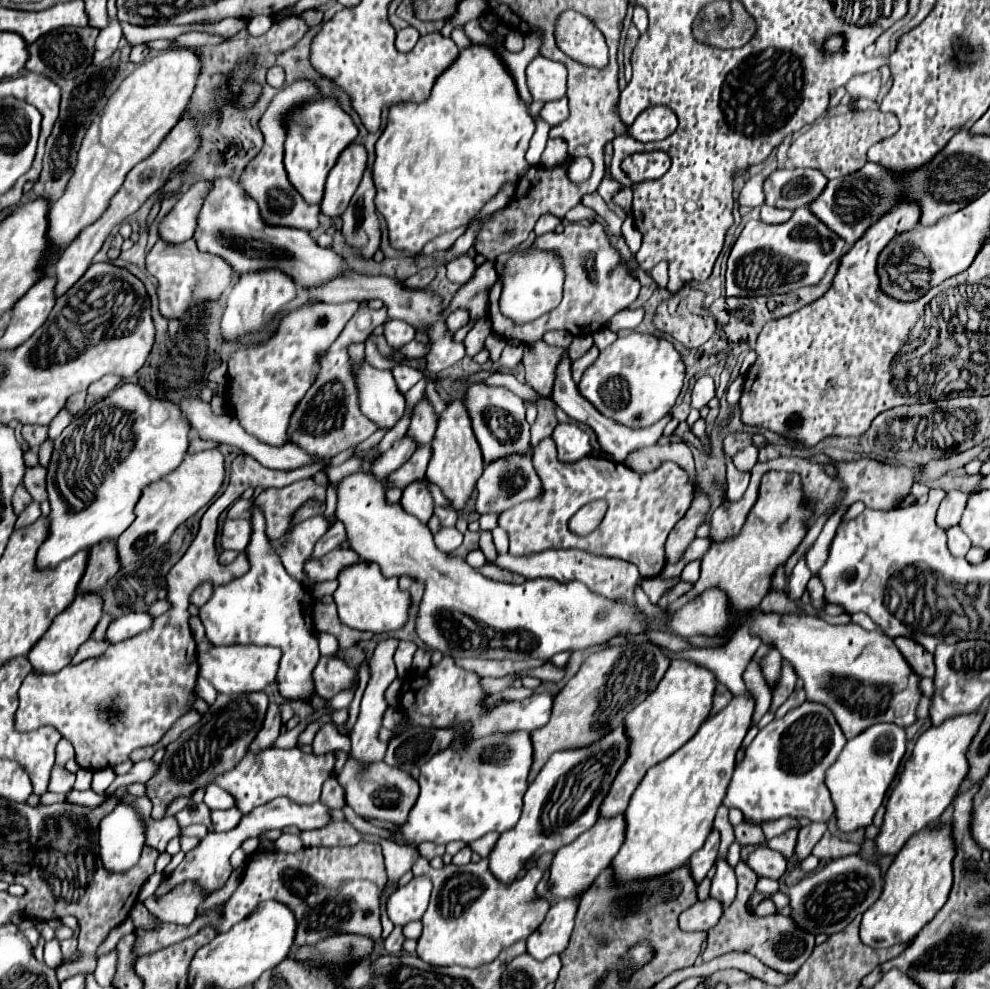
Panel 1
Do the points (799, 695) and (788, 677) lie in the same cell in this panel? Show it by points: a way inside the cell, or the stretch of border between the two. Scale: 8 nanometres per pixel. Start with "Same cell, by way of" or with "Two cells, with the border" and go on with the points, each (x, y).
Two cells, with the border (775, 714), (776, 711), (787, 701), (787, 699), (789, 699), (790, 695), (796, 690)

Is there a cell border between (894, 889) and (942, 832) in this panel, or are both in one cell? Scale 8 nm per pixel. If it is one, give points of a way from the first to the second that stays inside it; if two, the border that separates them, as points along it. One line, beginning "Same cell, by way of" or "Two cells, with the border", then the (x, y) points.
Same cell, by way of (902, 867), (910, 854)

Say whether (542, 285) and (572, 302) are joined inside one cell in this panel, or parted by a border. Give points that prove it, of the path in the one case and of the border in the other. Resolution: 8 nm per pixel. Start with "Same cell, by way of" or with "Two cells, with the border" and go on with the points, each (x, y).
Two cells, with the border (528, 323), (550, 313), (561, 304), (565, 284), (565, 268), (561, 256), (556, 251), (535, 247)

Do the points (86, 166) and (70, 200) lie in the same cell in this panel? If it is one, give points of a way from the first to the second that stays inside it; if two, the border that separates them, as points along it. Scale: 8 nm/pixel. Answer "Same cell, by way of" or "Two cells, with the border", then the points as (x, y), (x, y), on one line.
Same cell, by way of (77, 183)

